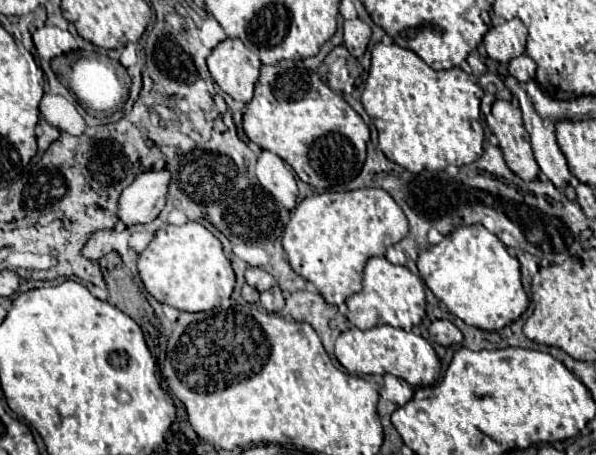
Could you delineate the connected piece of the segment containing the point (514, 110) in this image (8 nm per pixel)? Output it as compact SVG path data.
M496 100L488 116L488 124L500 140L508 168L522 180L534 180L540 168L532 156L530 136L526 136L520 108L512 102Z

